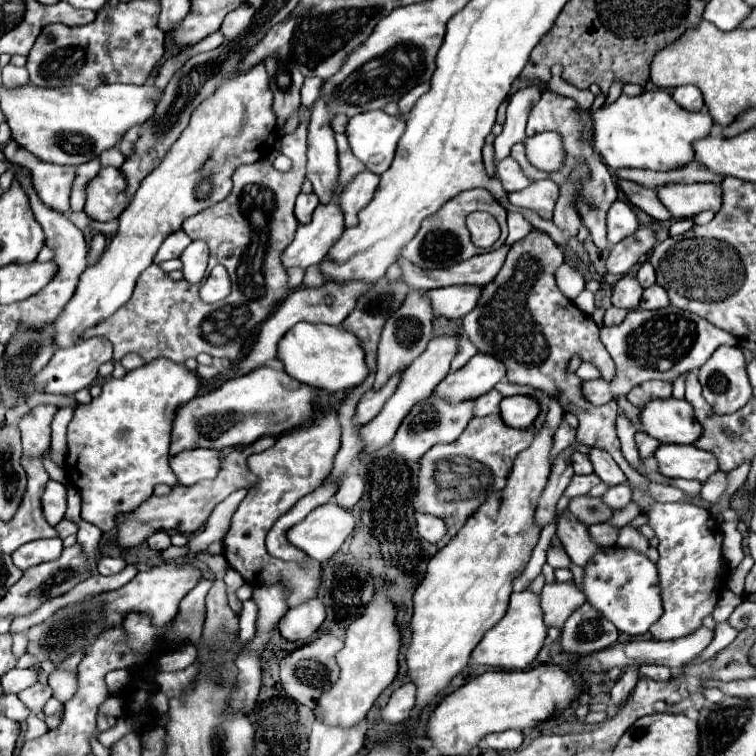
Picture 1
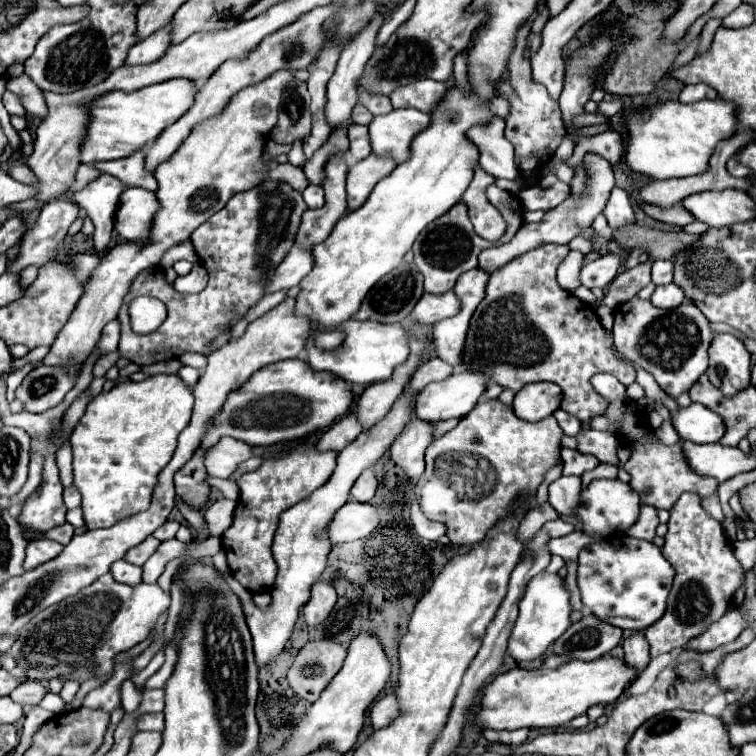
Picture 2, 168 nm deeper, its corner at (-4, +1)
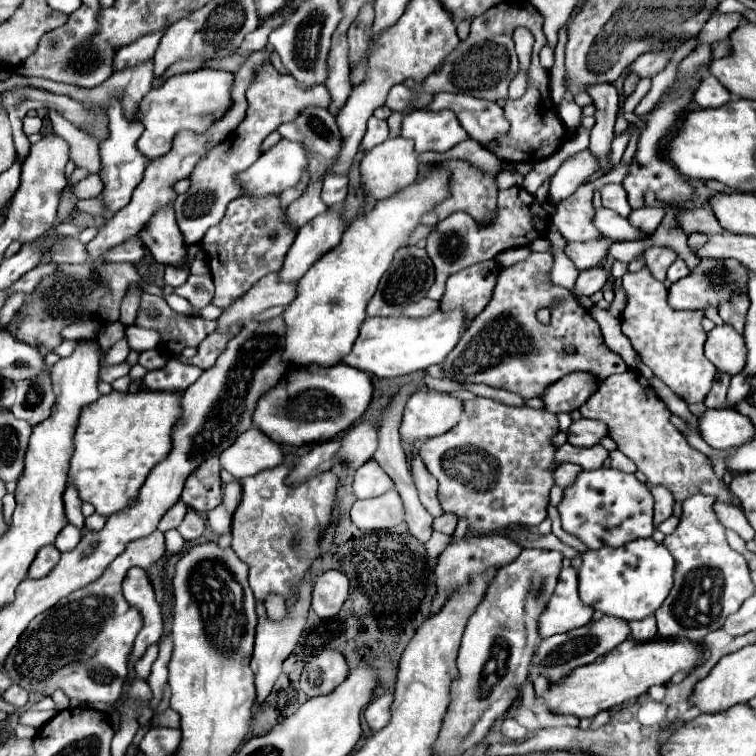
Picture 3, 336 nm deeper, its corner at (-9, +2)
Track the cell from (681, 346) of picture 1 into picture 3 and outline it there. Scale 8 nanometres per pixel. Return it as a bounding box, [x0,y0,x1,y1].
[622,267,716,403]

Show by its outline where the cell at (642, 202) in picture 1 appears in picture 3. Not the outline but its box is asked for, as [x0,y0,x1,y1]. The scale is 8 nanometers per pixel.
[678,207,722,233]

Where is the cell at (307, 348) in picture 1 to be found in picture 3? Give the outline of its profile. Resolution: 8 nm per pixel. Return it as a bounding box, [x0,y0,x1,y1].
[342,309,464,379]

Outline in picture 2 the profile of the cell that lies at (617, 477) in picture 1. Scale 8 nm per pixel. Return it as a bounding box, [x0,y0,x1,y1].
[577,428,619,464]

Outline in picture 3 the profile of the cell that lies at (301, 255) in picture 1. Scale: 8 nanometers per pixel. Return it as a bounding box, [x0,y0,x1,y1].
[218,273,298,333]

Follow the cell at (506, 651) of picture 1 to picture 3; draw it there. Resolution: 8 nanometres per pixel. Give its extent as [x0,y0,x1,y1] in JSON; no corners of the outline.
[538,567,594,639]

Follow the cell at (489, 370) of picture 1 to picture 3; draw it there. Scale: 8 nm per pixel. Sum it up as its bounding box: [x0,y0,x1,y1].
[400,393,462,445]

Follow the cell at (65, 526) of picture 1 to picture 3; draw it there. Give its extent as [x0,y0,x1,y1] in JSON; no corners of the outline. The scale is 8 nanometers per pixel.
[54,525,82,551]

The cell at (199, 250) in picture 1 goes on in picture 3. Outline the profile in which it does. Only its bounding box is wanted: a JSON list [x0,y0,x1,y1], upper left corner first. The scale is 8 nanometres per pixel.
[174,273,214,309]

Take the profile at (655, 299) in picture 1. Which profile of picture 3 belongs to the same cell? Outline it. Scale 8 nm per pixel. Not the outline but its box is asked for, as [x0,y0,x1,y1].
[668,259,748,309]

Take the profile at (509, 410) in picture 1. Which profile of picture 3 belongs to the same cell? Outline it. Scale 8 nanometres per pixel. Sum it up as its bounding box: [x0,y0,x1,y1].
[540,373,598,413]

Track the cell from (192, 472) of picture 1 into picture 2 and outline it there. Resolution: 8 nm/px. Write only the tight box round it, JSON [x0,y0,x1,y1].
[205,436,253,478]

